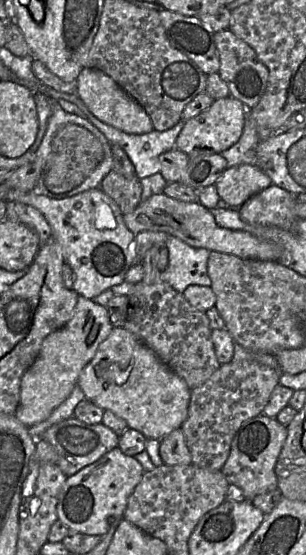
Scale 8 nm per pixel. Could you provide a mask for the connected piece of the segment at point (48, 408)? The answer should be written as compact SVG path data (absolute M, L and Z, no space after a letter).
M79 295L72 318L43 340L35 361L22 376L16 418L27 427L48 419L71 394L80 372L93 359L98 346L113 328L106 306Z

